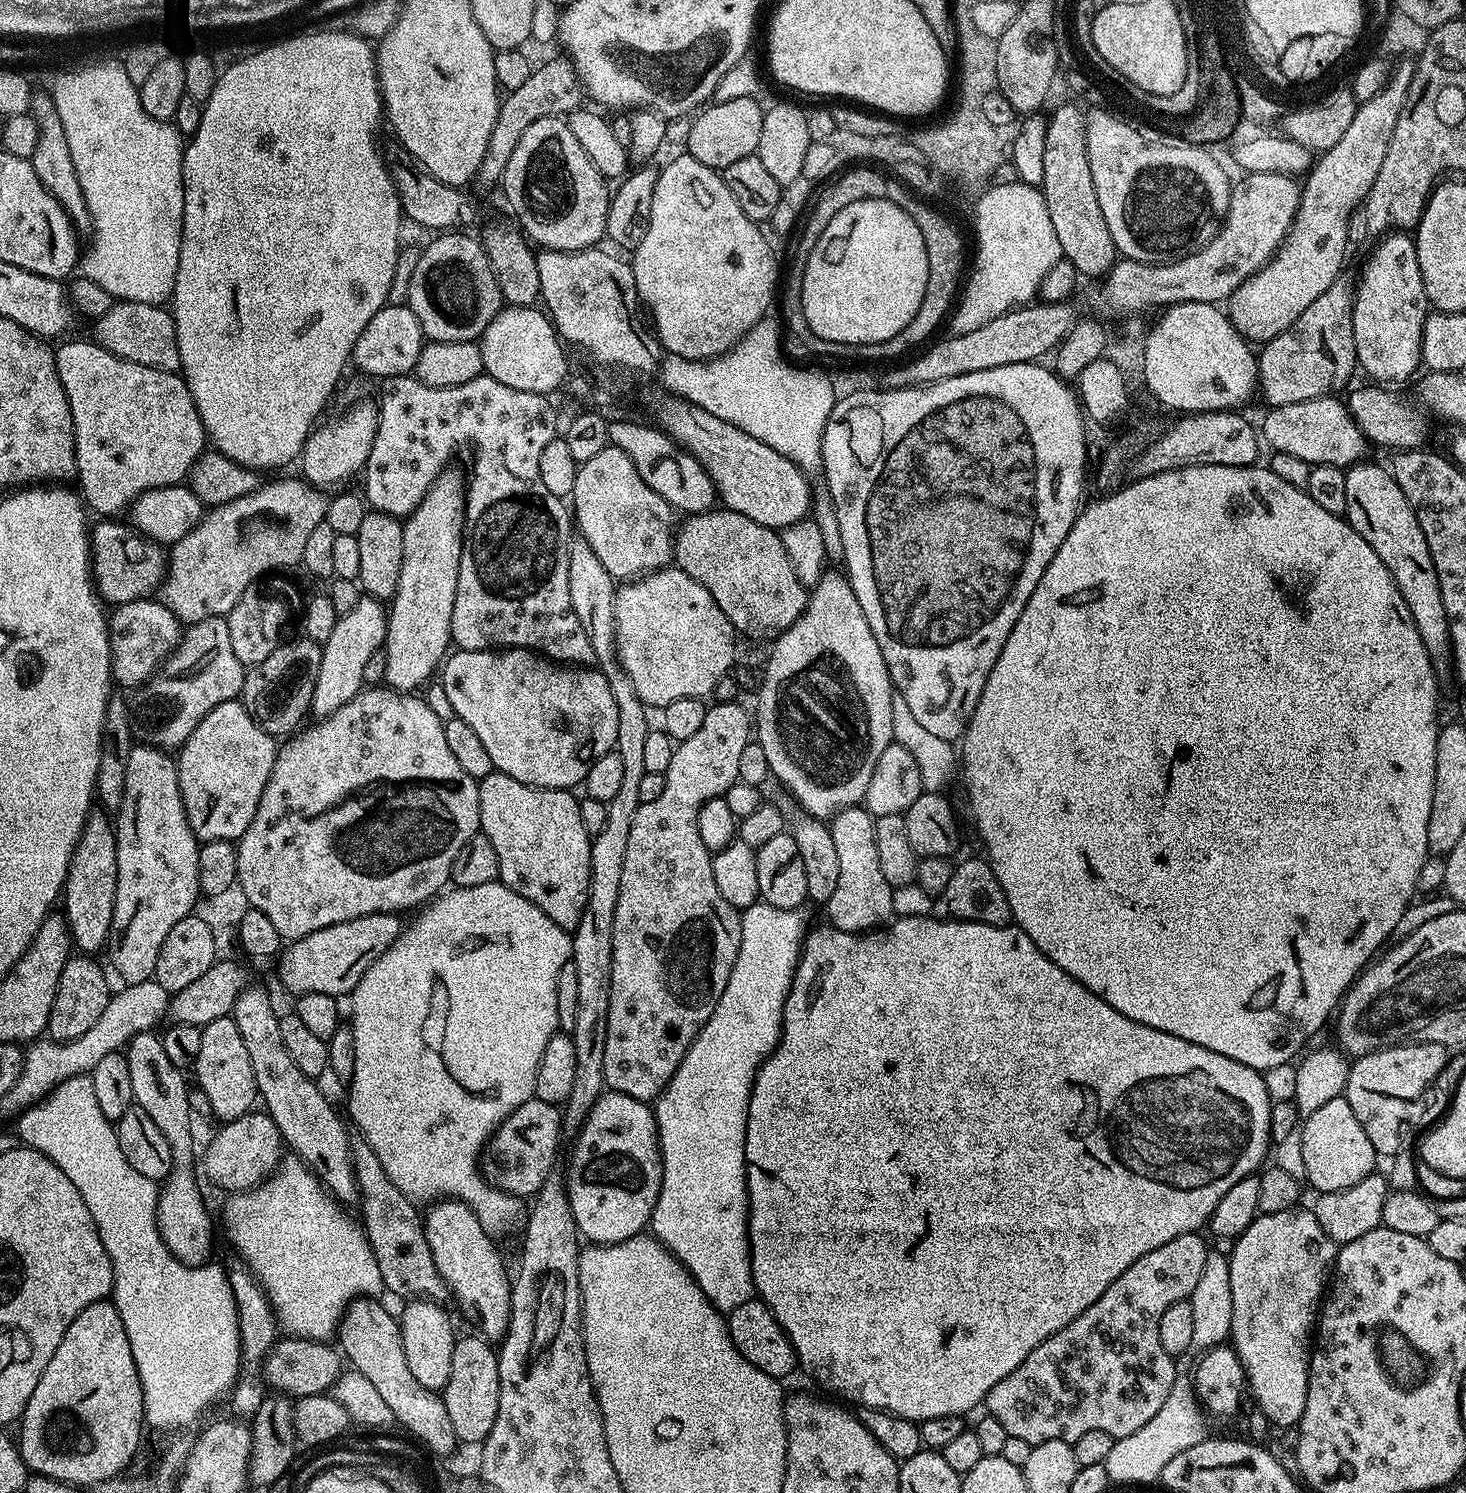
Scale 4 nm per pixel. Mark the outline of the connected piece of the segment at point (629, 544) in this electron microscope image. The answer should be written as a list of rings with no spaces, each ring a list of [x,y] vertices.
[[[603,448],[590,462],[577,467],[570,508],[579,535],[617,582],[631,582],[649,572],[659,572],[673,559],[674,510],[642,482],[630,454],[623,450]]]

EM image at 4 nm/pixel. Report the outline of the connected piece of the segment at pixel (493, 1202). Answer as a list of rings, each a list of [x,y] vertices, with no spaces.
[[[486,882],[486,886],[453,887],[451,891],[437,895],[419,913],[421,916],[409,928],[407,925],[401,931],[400,937],[386,950],[386,954],[382,954],[382,958],[375,960],[366,974],[362,974],[358,986],[350,994],[351,999],[356,999],[356,1069],[347,1085],[348,1104],[356,1108],[355,1127],[364,1135],[366,1142],[370,1142],[372,1148],[376,1144],[396,1144],[396,1148],[392,1148],[392,1152],[396,1152],[396,1160],[404,1160],[404,1156],[400,1156],[400,1152],[404,1152],[400,1144],[436,1144],[436,1176],[432,1176],[432,1164],[424,1164],[424,1168],[428,1168],[428,1188],[444,1188],[445,1198],[451,1196],[451,1199],[469,1204],[478,1222],[482,1222],[482,1230],[486,1230],[488,1236],[501,1238],[516,1223],[521,1223],[522,1200],[519,1196],[510,1196],[499,1188],[493,1188],[484,1179],[478,1161],[496,1127],[513,1110],[522,1106],[522,1102],[533,1099],[536,1095],[538,1062],[542,1062],[546,1042],[550,1042],[550,1038],[558,1031],[558,974],[562,974],[562,966],[566,966],[572,959],[572,938],[569,929],[546,918],[546,914],[542,914],[534,902],[522,898],[522,894],[510,890],[502,883]]]

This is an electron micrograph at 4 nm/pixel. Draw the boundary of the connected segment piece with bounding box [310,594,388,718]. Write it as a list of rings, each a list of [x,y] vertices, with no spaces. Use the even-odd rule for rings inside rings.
[[[367,594],[361,595],[359,602],[349,612],[339,613],[336,625],[320,649],[320,665],[316,681],[312,687],[310,712],[313,717],[323,718],[334,714],[338,706],[346,706],[365,687],[364,671],[370,654],[384,647],[388,614],[385,605]]]

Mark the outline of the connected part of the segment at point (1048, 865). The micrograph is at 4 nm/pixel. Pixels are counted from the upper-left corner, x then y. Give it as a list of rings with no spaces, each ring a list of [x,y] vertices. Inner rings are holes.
[[[1186,466],[1182,470],[1141,476],[1133,479],[1129,488],[1124,486],[1113,491],[1108,504],[1096,504],[1092,512],[1085,511],[1082,518],[1076,519],[1070,534],[1066,534],[1062,546],[1058,546],[1058,554],[1054,554],[1050,566],[1046,566],[1042,582],[1038,582],[1034,594],[1030,594],[1026,610],[1022,610],[1018,622],[1014,622],[1014,630],[1010,630],[1010,638],[1006,638],[1006,646],[1002,646],[1002,654],[998,654],[998,662],[994,662],[990,678],[986,678],[982,698],[978,698],[978,706],[966,726],[962,745],[968,804],[972,807],[976,828],[984,839],[984,848],[988,851],[986,859],[992,865],[1002,890],[1006,890],[1006,902],[1010,902],[1016,927],[1032,939],[1034,946],[1038,946],[1044,956],[1066,970],[1066,974],[1082,982],[1082,986],[1102,998],[1102,1002],[1114,1006],[1118,1014],[1126,1014],[1126,1018],[1134,1018],[1134,1022],[1142,1022],[1142,1026],[1174,1034],[1174,1038],[1186,1038],[1186,1042],[1194,1042],[1206,1050],[1226,1054],[1226,1058],[1234,1058],[1234,1062],[1265,1070],[1280,1068],[1287,1060],[1295,1061],[1305,1047],[1303,1044],[1327,1020],[1329,1023],[1333,1019],[1352,983],[1389,943],[1394,926],[1398,926],[1398,918],[1402,918],[1408,905],[1413,903],[1420,871],[1430,859],[1428,823],[1430,806],[1434,802],[1436,739],[1441,725],[1436,724],[1436,703],[1440,700],[1440,692],[1436,689],[1438,673],[1432,667],[1432,657],[1422,642],[1422,634],[1418,634],[1418,626],[1414,626],[1414,618],[1410,614],[1410,606],[1406,606],[1406,598],[1402,598],[1402,590],[1398,590],[1382,558],[1374,554],[1374,546],[1370,546],[1370,542],[1366,542],[1358,530],[1350,527],[1344,516],[1322,510],[1322,506],[1318,506],[1318,502],[1314,502],[1305,489],[1284,482],[1268,466],[1260,467]]]

